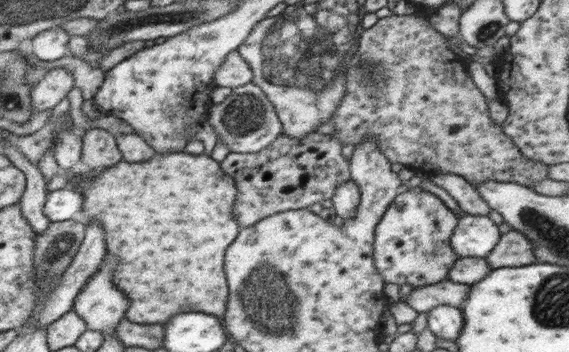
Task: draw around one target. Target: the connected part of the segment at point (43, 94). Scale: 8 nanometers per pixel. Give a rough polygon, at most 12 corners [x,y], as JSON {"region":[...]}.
{"region":[[52,68],[32,88],[35,112],[52,110],[74,86],[74,74]]}

